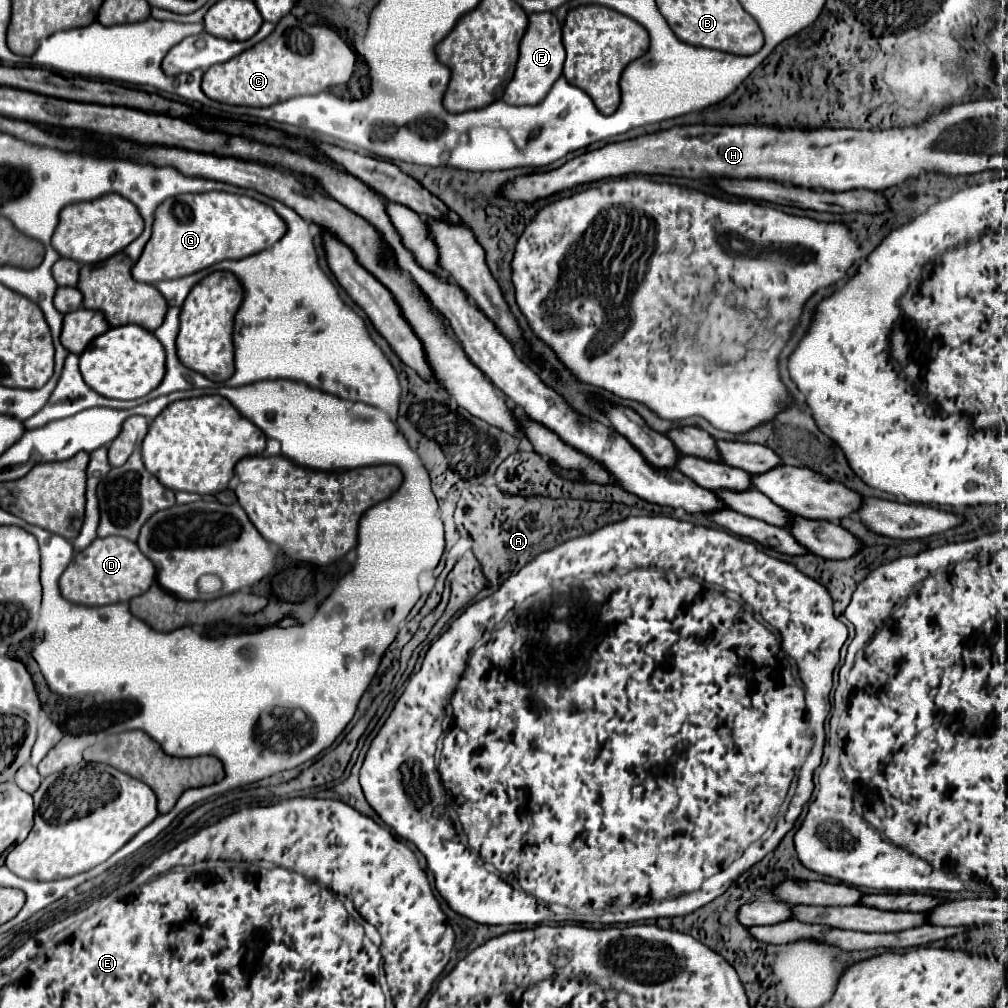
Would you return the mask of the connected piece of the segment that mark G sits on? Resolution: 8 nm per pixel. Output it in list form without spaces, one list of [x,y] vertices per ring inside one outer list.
[[[226,192],[166,198],[154,214],[152,236],[132,268],[134,280],[146,284],[182,278],[222,260],[238,260],[258,254],[278,242],[286,232],[284,220],[272,210],[272,206],[248,196]]]

